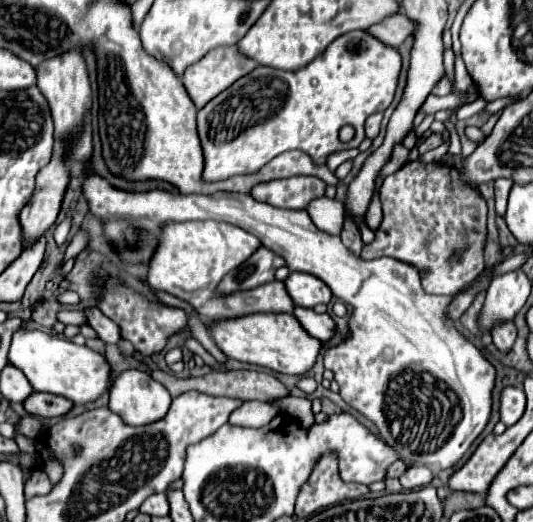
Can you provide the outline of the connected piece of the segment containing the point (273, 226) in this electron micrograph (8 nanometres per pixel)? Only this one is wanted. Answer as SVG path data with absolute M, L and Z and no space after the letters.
M73 51L73 53L67 53L67 55L63 55L63 57L47 59L47 61L43 61L41 65L37 65L35 69L37 69L37 87L39 87L39 91L45 95L47 103L49 103L49 109L51 109L51 117L53 117L53 123L55 123L55 139L59 139L59 141L65 143L65 149L67 149L65 159L67 159L67 161L79 161L79 163L83 163L83 167L85 167L85 181L83 181L83 187L81 187L83 197L85 197L87 203L89 203L89 211L103 223L103 235L109 239L113 251L119 255L119 259L121 259L123 263L145 263L145 265L149 265L149 261L151 261L151 257L153 257L153 253L155 253L155 249L157 249L157 245L159 245L159 239L161 239L161 233L163 233L163 225L165 225L167 221L181 223L181 221L197 221L197 219L203 221L203 219L213 219L213 221L225 221L225 223L231 223L231 225L237 225L237 227L245 229L247 233L255 235L255 237L261 241L261 245L265 245L267 249L271 249L273 253L277 253L279 257L283 257L285 263L287 263L287 267L289 267L291 271L303 271L303 273L309 273L309 275L319 277L323 283L329 285L329 289L333 291L335 297L339 297L343 303L349 303L349 305L355 307L355 311L353 311L353 315L351 315L351 319L349 319L351 337L349 337L345 343L341 343L339 347L329 349L329 351L325 353L325 357L323 357L323 359L325 359L325 369L333 371L335 381L339 383L339 395L343 397L343 401L345 401L347 405L351 405L353 409L357 409L359 413L363 413L367 419L371 419L371 421L377 425L379 435L383 437L383 441L385 441L389 447L393 447L393 449L399 453L399 457L405 459L405 461L421 463L421 465L439 465L441 469L447 469L447 467L453 467L453 465L465 455L465 451L471 447L471 443L479 437L479 433L485 429L485 425L487 425L487 421L489 421L489 411L491 411L491 389L493 389L493 383L495 383L495 367L481 355L481 351L479 351L473 343L469 343L463 335L457 333L457 329L453 327L453 323L447 321L445 309L447 309L451 297L439 297L439 295L427 295L427 293L423 293L421 283L419 283L419 269L417 269L415 265L411 265L411 263L405 263L405 261L399 261L399 259L393 259L393 257L379 257L379 259L373 259L373 261L363 261L361 257L355 257L355 255L341 243L339 237L333 237L333 235L327 235L327 233L319 231L319 229L315 227L315 223L311 221L311 217L309 217L307 211L277 209L277 207L271 207L271 205L267 205L267 203L255 201L249 193L215 191L215 193L211 193L211 195L197 195L197 193L183 195L183 193L171 193L171 191L165 191L165 189L151 189L151 191L137 191L137 193L133 193L133 191L123 191L123 189L113 187L107 179L103 179L101 175L97 175L97 173L91 171L91 157L93 157L93 133L91 125L92 91L89 77L87 77L87 67L85 67L85 61L83 61L81 53L79 53L79 51Z

